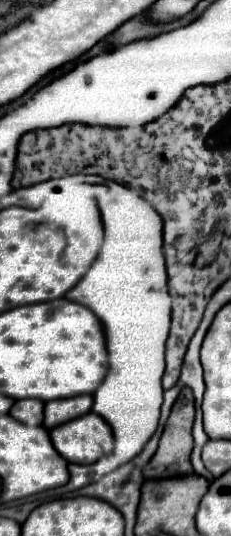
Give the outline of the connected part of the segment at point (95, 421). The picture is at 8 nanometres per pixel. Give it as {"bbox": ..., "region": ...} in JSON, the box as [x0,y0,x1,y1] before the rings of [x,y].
{"bbox":[50,411,112,463],"region":[[[94,411],[50,429],[50,439],[58,453],[70,463],[94,463],[112,451],[110,425]]]}

